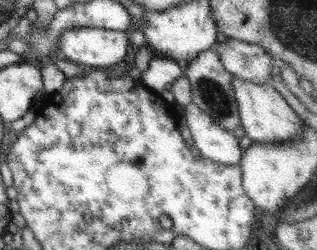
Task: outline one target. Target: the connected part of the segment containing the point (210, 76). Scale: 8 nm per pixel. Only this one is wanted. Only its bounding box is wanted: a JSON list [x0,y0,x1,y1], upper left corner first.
[183,47,240,132]

